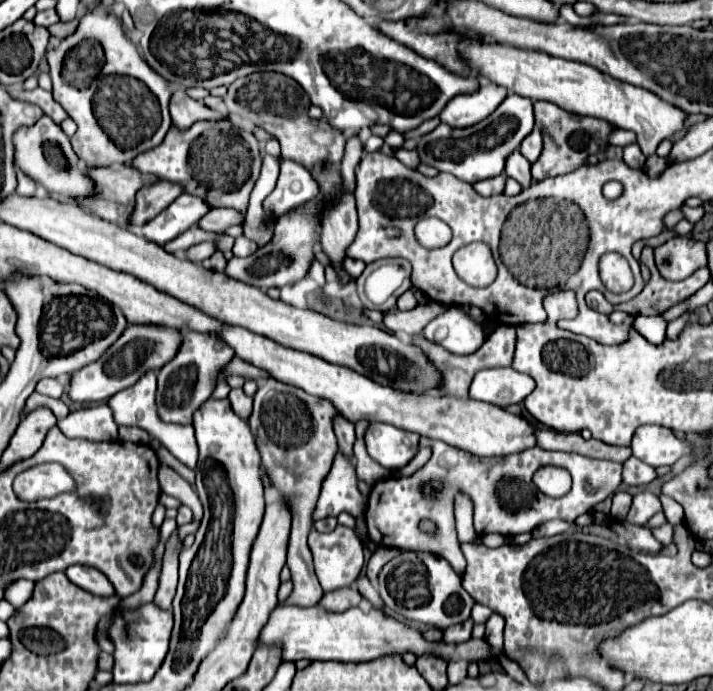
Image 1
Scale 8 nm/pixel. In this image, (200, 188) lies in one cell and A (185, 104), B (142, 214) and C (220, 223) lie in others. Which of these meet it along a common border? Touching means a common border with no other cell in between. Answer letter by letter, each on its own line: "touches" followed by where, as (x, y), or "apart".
A: touches (194, 123)
B: touches (172, 183)
C: touches (228, 207)

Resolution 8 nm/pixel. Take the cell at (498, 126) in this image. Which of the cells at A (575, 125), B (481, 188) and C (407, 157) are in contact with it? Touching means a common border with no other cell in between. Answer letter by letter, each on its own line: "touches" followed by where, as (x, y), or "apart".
A: touches (533, 113)
B: touches (487, 178)
C: touches (418, 154)

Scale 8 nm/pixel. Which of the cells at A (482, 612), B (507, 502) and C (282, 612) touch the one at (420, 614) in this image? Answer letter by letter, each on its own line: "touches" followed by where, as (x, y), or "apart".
A: touches (470, 610)
B: touches (438, 555)
C: touches (391, 613)

